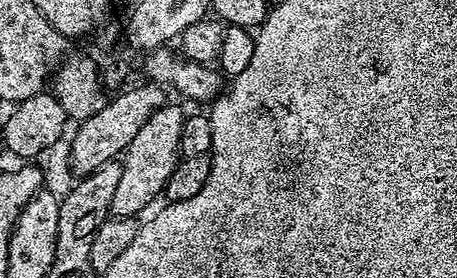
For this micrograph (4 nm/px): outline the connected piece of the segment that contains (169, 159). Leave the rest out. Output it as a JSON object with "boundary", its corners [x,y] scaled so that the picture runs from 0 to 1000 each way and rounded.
{"boundary":[[[363,378],[346,392],[339,406],[330,406],[330,421],[322,435],[322,450],[313,450],[313,464],[304,464],[304,478],[295,478],[295,507],[287,507],[287,522],[274,532],[269,568],[263,576],[269,608],[269,637],[260,637],[260,665],[252,680],[252,723],[243,723],[243,763],[256,781],[300,781],[306,759],[333,723],[341,701],[350,705],[363,665],[374,622],[385,608],[392,572],[396,572],[396,482],[400,478],[400,450],[405,446],[407,403],[394,399],[387,385]]]}

